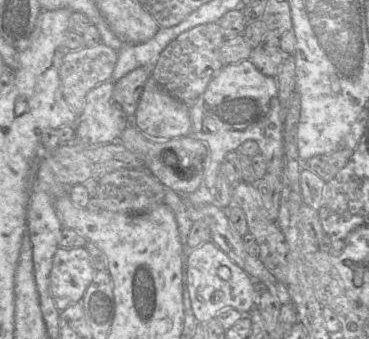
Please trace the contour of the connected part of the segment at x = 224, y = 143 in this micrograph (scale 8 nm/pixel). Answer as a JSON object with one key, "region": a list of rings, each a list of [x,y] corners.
{"region":[[[250,59],[243,60],[237,64],[228,64],[224,65],[224,67],[214,76],[214,78],[209,82],[206,90],[203,94],[192,104],[189,106],[189,114],[191,118],[191,133],[188,136],[196,138],[198,140],[203,141],[203,144],[206,147],[206,157],[204,159],[204,178],[203,183],[206,185],[208,189],[212,189],[215,187],[217,176],[220,172],[220,166],[222,160],[226,153],[230,151],[236,151],[245,141],[254,140],[257,142],[259,146],[259,153],[261,153],[267,163],[267,172],[271,174],[277,174],[281,176],[282,181],[282,172],[283,172],[283,137],[282,137],[282,122],[281,122],[281,106],[278,99],[278,85],[276,83],[276,79],[273,77],[266,76],[262,74],[255,65],[251,62]]]}

